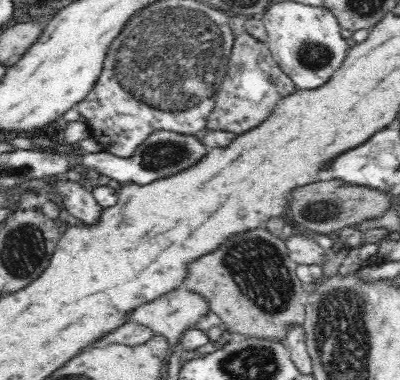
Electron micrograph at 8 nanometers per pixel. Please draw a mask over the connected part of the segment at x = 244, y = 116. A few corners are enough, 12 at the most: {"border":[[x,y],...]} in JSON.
{"border":[[234,36],[207,130],[243,134],[298,89],[267,44]]}

